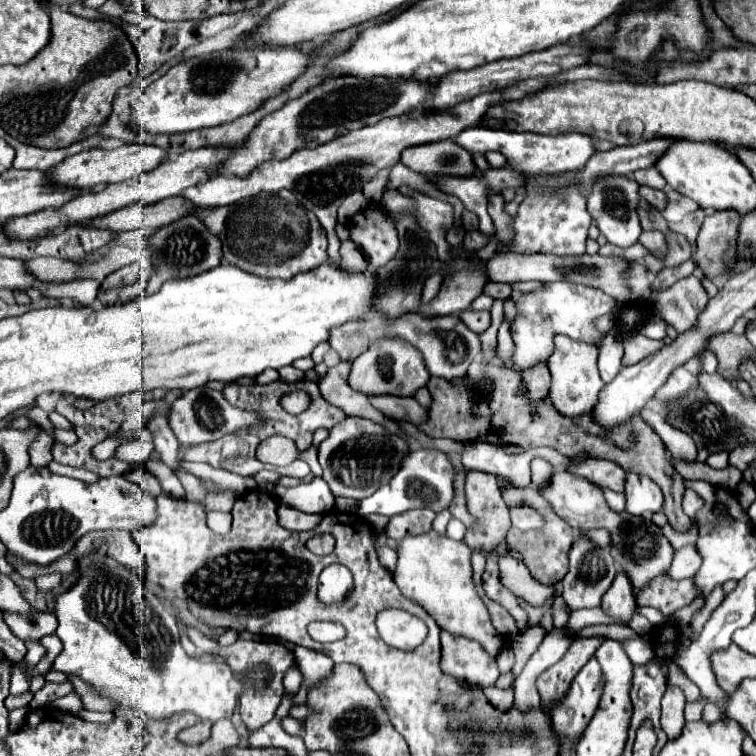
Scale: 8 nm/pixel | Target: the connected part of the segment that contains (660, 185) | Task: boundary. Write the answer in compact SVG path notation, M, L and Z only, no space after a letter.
M648 167L648 169L640 169L634 173L634 179L640 183L640 185L650 185L654 189L664 189L666 187L666 181L664 177L658 173L656 167Z

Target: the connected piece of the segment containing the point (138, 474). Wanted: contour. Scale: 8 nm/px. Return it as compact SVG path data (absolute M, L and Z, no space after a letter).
M136 467L136 469L128 471L128 473L124 475L124 477L126 477L126 479L130 479L132 483L140 485L140 487L142 487L144 491L152 493L154 497L162 493L162 489L160 489L160 483L158 483L158 479L156 479L154 475L150 475L150 473L148 473L146 469L142 469L142 467Z

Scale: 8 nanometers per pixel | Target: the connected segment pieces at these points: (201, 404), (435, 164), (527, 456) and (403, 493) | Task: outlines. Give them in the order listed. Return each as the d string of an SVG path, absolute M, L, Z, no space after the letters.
M200 387L200 389L190 389L186 391L182 397L178 397L174 401L174 409L170 409L168 415L168 423L174 431L174 435L178 437L182 449L190 447L190 445L200 445L200 443L208 443L208 441L216 441L228 433L234 433L240 427L250 427L256 425L260 419L254 413L242 411L232 407L224 395L220 391L212 391L208 387Z
M452 139L408 147L400 155L400 163L424 175L464 177L464 175L476 175L478 171L472 153L460 147Z
M466 443L464 451L462 451L462 463L466 467L466 471L484 471L484 473L492 473L494 477L508 477L516 487L528 487L530 485L530 461L536 456L543 456L554 469L566 469L569 458L556 453L549 447L536 447L526 450L522 455L508 455L504 453L502 447L494 447L492 443Z
M418 447L418 449L408 449L408 453L400 463L400 471L392 477L388 485L380 487L372 497L360 503L358 515L380 513L392 517L408 509L420 509L420 505L438 513L450 507L452 497L454 497L454 467L450 465L448 457L438 449Z

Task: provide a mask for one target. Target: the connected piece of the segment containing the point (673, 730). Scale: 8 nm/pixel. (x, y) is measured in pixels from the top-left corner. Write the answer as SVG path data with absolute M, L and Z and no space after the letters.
M668 685L668 691L662 697L662 729L668 739L676 739L684 727L684 693Z

